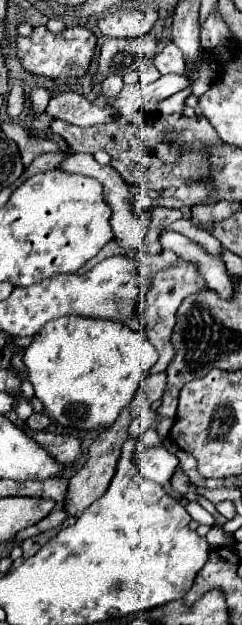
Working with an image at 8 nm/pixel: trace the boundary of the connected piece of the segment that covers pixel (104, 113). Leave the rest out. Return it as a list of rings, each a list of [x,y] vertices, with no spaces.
[[[55,90],[47,104],[47,112],[55,118],[79,126],[113,122],[117,118],[117,112],[113,108],[99,108],[73,90]]]

